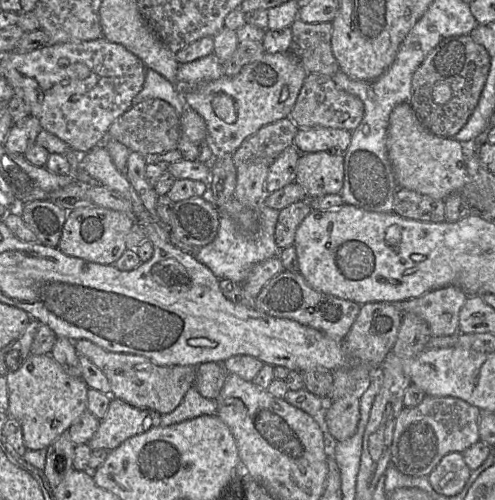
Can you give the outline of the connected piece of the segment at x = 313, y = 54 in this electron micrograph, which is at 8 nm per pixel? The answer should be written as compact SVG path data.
M296 18L291 30L290 51L300 60L307 74L321 73L333 78L340 65L332 52L332 23L306 23Z

